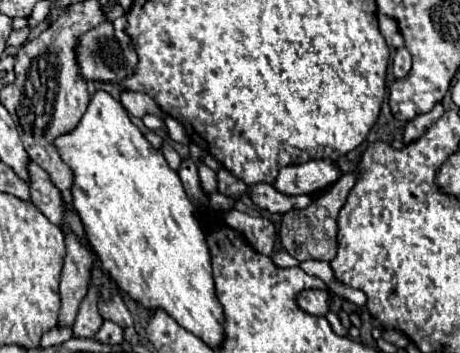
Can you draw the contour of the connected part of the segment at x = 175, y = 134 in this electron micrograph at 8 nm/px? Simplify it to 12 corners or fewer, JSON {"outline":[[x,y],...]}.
{"outline":[[168,116],[165,126],[170,139],[185,145],[190,140],[184,127]]}

